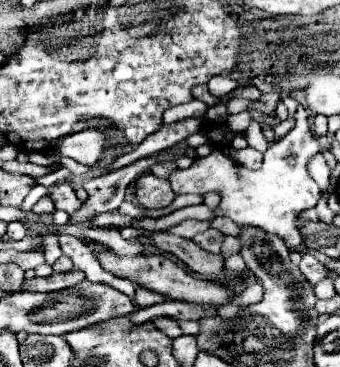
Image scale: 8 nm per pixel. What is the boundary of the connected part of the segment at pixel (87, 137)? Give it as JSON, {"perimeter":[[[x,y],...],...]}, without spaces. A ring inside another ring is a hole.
{"perimeter":[[[87,129],[59,139],[53,145],[53,149],[55,153],[71,157],[83,165],[95,165],[103,153],[103,145],[105,145],[105,133],[99,129]]]}

